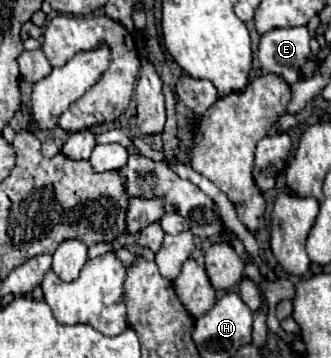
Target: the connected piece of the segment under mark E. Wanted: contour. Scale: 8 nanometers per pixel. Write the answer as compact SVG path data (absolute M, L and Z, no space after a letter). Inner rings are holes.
M307 27L275 29L261 37L259 63L263 73L275 73L289 85L299 81L301 67L311 57Z

